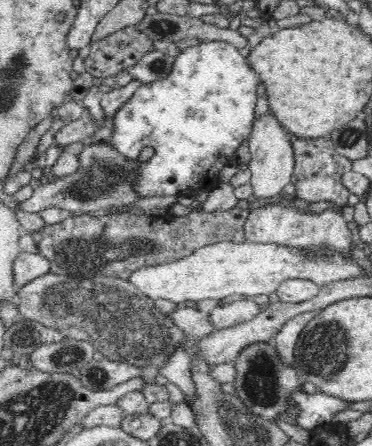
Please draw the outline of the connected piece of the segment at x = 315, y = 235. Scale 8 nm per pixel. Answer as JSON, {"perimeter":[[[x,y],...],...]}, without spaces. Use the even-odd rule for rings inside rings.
{"perimeter":[[[270,205],[266,209],[252,209],[250,217],[245,215],[245,221],[241,224],[241,233],[247,241],[276,244],[287,249],[304,249],[304,247],[320,249],[320,245],[324,245],[326,241],[332,247],[344,249],[344,253],[348,253],[350,243],[353,241],[343,213],[330,208],[322,211],[320,215],[308,215],[298,209],[292,209],[291,206],[280,207],[280,205]]]}

